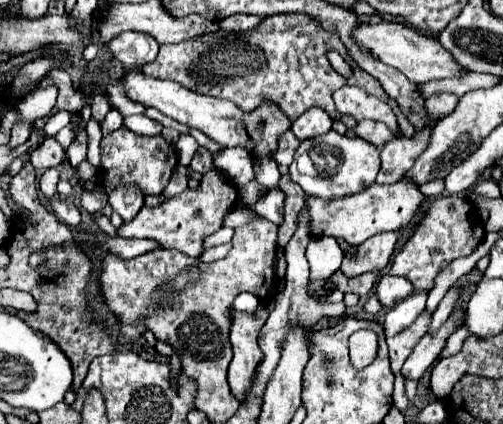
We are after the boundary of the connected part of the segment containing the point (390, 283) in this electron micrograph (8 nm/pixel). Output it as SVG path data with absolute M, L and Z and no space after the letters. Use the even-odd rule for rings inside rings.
M382 274L374 286L378 302L382 304L382 308L392 308L396 302L408 298L414 288L410 286L410 282L406 282L406 278L398 278L398 276L390 276L390 274Z

